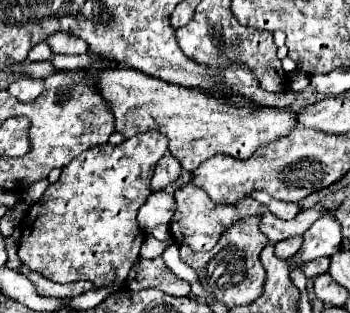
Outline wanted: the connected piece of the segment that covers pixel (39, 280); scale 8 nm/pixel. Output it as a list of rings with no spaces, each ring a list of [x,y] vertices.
[[[20,265],[18,267],[20,273],[24,273],[36,287],[36,291],[42,295],[42,297],[74,297],[74,295],[80,295],[88,289],[92,289],[92,283],[90,281],[78,281],[78,283],[68,283],[68,285],[56,285],[48,279],[44,279],[42,275],[30,271],[26,265]]]

